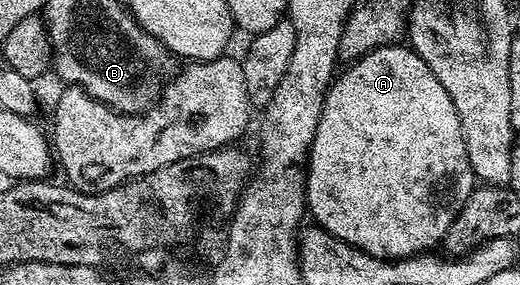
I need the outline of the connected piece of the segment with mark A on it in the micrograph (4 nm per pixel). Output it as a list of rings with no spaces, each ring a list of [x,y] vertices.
[[[391,45],[389,47],[377,47],[375,51],[368,51],[360,59],[355,59],[349,64],[350,67],[346,72],[339,74],[337,78],[331,82],[330,90],[326,93],[324,101],[324,109],[320,113],[320,125],[316,129],[316,137],[310,143],[310,153],[308,156],[308,166],[306,168],[306,206],[308,215],[317,226],[324,228],[328,233],[332,233],[336,237],[340,237],[345,243],[352,244],[353,247],[360,248],[364,253],[368,253],[377,259],[407,259],[409,255],[420,255],[429,252],[431,249],[437,248],[442,242],[442,238],[448,233],[448,229],[452,225],[452,221],[460,213],[460,209],[464,209],[464,205],[468,201],[468,197],[474,192],[476,180],[474,170],[468,161],[468,149],[464,145],[464,133],[460,129],[460,117],[456,113],[456,105],[452,105],[452,97],[448,97],[448,93],[444,89],[444,85],[440,85],[440,81],[436,81],[436,77],[432,73],[432,69],[428,69],[428,65],[417,55],[414,50],[406,45]]]

